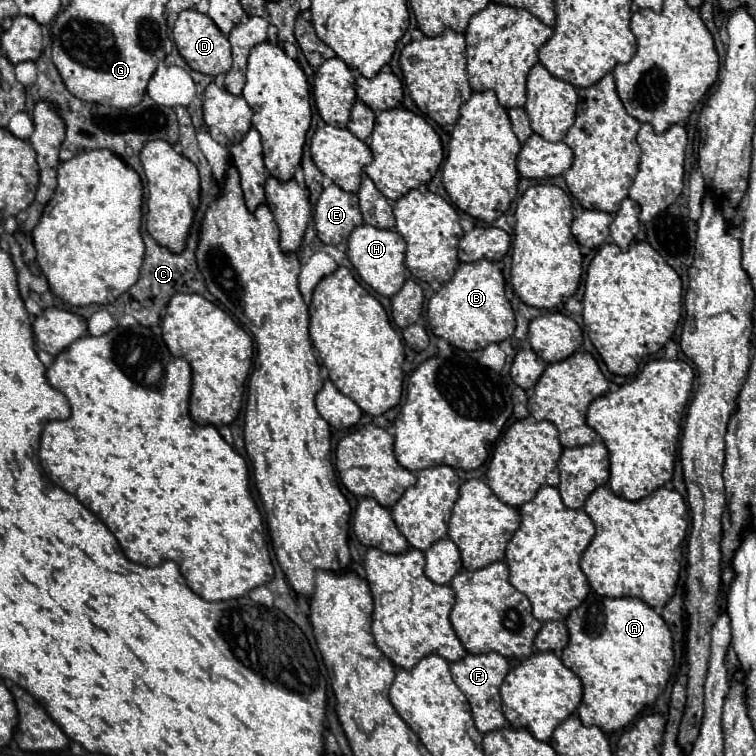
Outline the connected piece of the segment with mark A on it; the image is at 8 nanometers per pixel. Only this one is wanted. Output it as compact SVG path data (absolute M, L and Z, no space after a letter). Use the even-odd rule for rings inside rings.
M589 593L587 599L567 617L567 627L569 643L561 653L561 661L571 671L575 671L583 683L583 701L577 709L581 723L587 727L597 725L605 733L631 725L639 713L653 705L655 699L665 691L674 671L674 641L667 623L637 597L609 599L597 593Z

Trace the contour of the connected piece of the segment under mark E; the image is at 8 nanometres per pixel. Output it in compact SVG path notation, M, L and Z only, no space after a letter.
M337 185L323 189L315 205L315 227L325 245L345 243L349 233L361 223L363 217L355 193L347 193Z

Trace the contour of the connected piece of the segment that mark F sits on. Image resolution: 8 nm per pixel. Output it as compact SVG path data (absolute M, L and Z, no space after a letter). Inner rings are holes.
M479 653L479 655L465 655L463 659L451 663L451 675L455 685L465 693L471 711L473 711L473 719L475 719L475 727L481 733L489 733L495 729L501 729L507 725L507 719L501 711L501 695L499 695L499 685L503 683L505 675L509 671L509 661L499 655L499 653Z

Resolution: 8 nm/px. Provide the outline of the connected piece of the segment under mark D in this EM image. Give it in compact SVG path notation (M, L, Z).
M187 9L181 11L175 27L173 27L173 39L175 45L179 49L179 53L185 57L185 61L189 63L191 69L205 73L205 75L223 75L231 69L231 45L227 41L227 37L219 31L219 27L203 13L195 11L195 9Z

